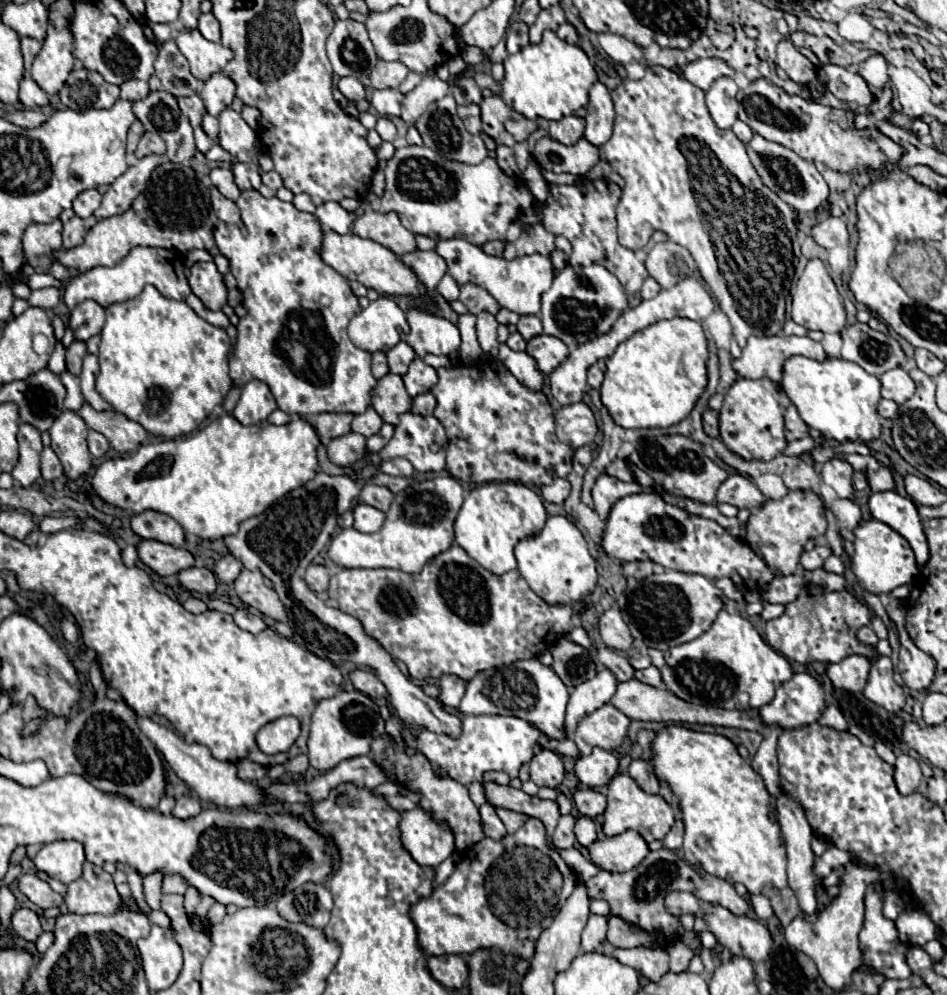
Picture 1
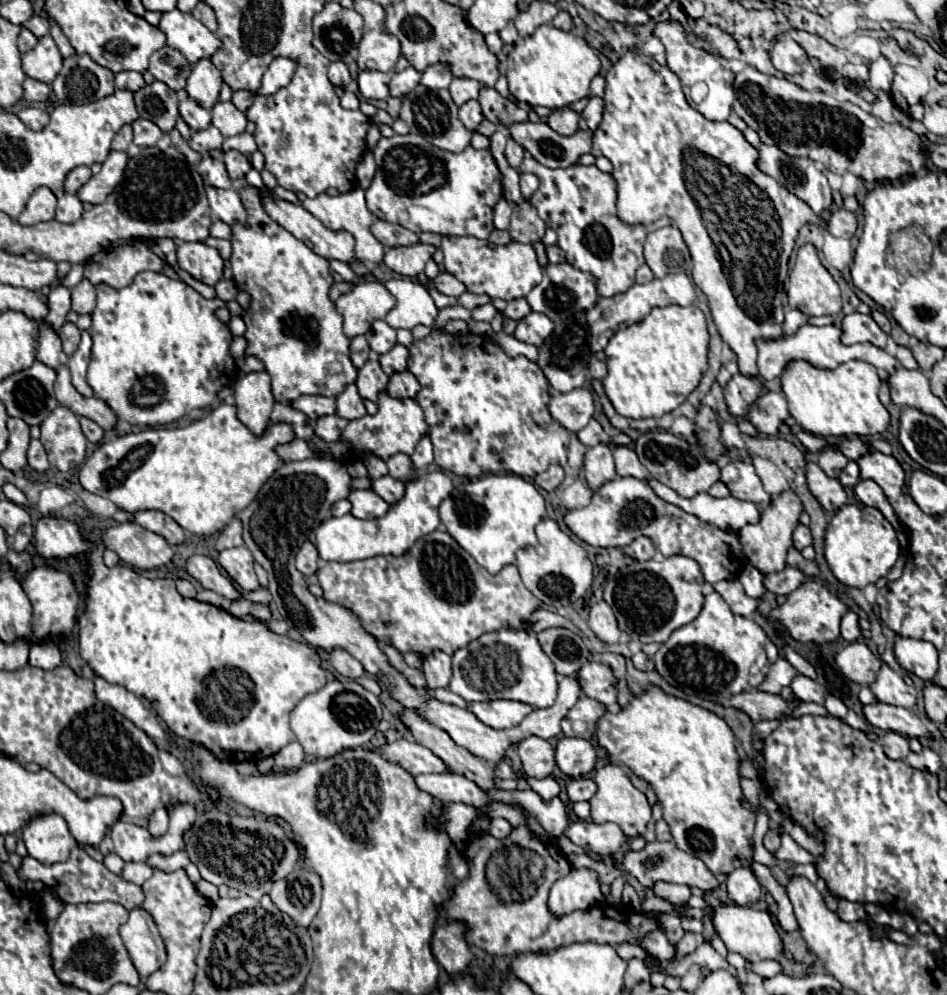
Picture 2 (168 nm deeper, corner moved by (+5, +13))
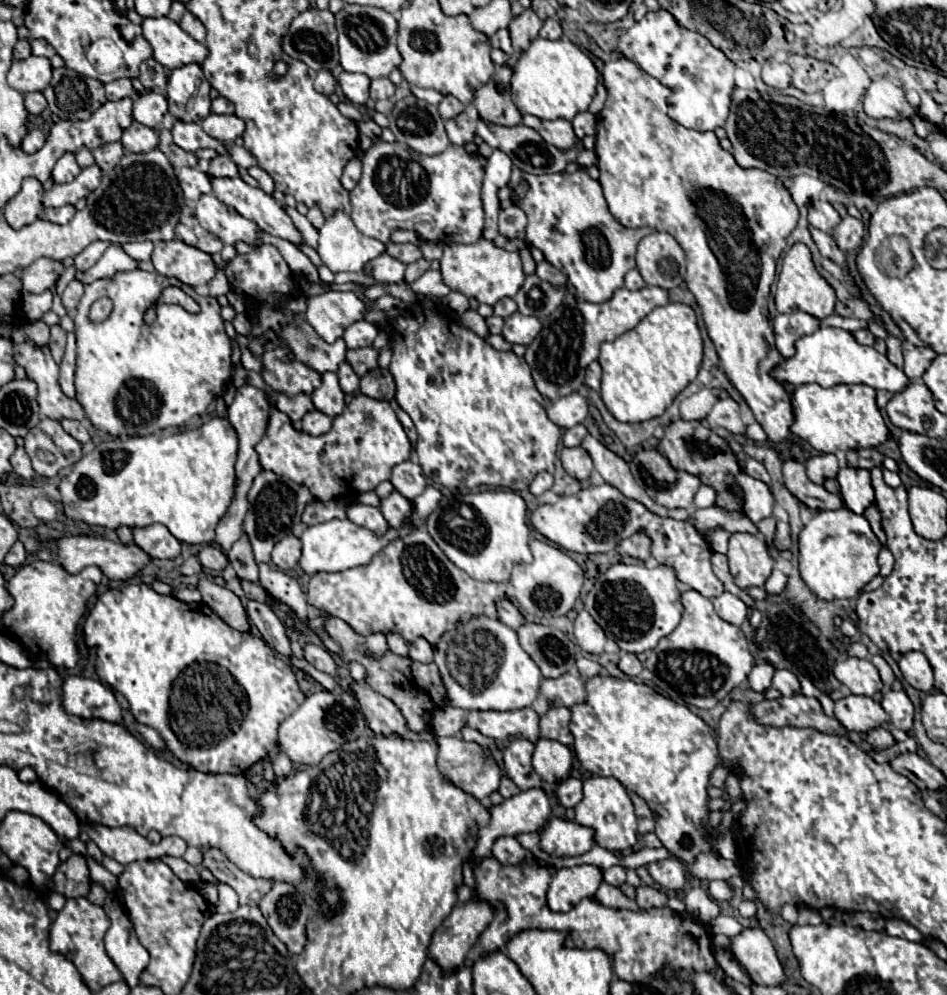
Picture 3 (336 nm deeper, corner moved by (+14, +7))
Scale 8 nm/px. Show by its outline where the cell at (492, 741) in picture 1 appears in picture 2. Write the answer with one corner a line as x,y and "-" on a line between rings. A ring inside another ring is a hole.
499,699
499,701
471,703
469,711
473,711
479,721
483,721
493,729
507,729
519,725
533,711
533,707
521,701

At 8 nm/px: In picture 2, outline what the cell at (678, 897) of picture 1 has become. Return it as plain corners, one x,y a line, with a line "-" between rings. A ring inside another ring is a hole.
667,881
655,883
653,893
655,897
661,897
673,905
685,905
691,897
691,891
687,885
677,885
677,883
667,883

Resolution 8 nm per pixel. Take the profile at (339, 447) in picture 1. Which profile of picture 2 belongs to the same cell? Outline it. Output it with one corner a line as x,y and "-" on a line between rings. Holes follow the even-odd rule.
323,415
315,423
315,435
319,435
325,443
333,443
333,441
337,441
341,437
347,423
349,421
339,417
339,415

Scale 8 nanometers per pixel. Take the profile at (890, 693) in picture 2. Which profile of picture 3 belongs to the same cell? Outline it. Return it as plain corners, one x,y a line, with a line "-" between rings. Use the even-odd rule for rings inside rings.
892,689
884,691
880,705
890,715
894,727
898,727
902,731
908,731
912,727
914,707
904,691
892,691

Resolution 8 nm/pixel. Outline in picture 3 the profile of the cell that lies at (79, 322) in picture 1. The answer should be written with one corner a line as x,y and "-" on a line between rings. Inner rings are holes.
72,279
72,281
68,283
68,287
66,287
66,291
62,293
62,305
64,305
70,313
74,313
74,311
76,311
76,305
78,305
80,299
82,299
82,295
84,295
84,285
82,285
78,279

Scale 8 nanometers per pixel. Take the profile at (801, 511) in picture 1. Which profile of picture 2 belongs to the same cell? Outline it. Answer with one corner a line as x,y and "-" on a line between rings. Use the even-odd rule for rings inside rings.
791,491
779,493
771,505
761,513
761,521
755,525
745,525
739,531
739,543
743,545
743,553
747,557
747,563
757,567
761,573
775,573
785,569
785,559
787,559
787,549
793,545
793,531
799,525
799,513
803,511
801,501
795,497

